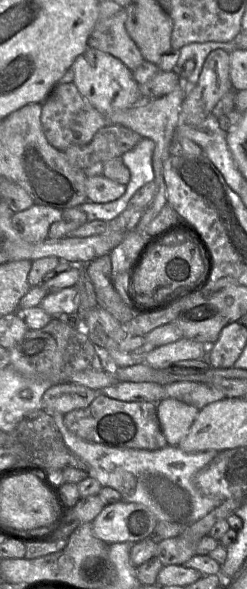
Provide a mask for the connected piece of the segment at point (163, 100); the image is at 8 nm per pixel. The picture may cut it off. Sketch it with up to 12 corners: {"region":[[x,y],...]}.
{"region":[[185,89],[108,116],[155,143],[156,191],[136,231],[167,203],[164,161],[180,125]]}

